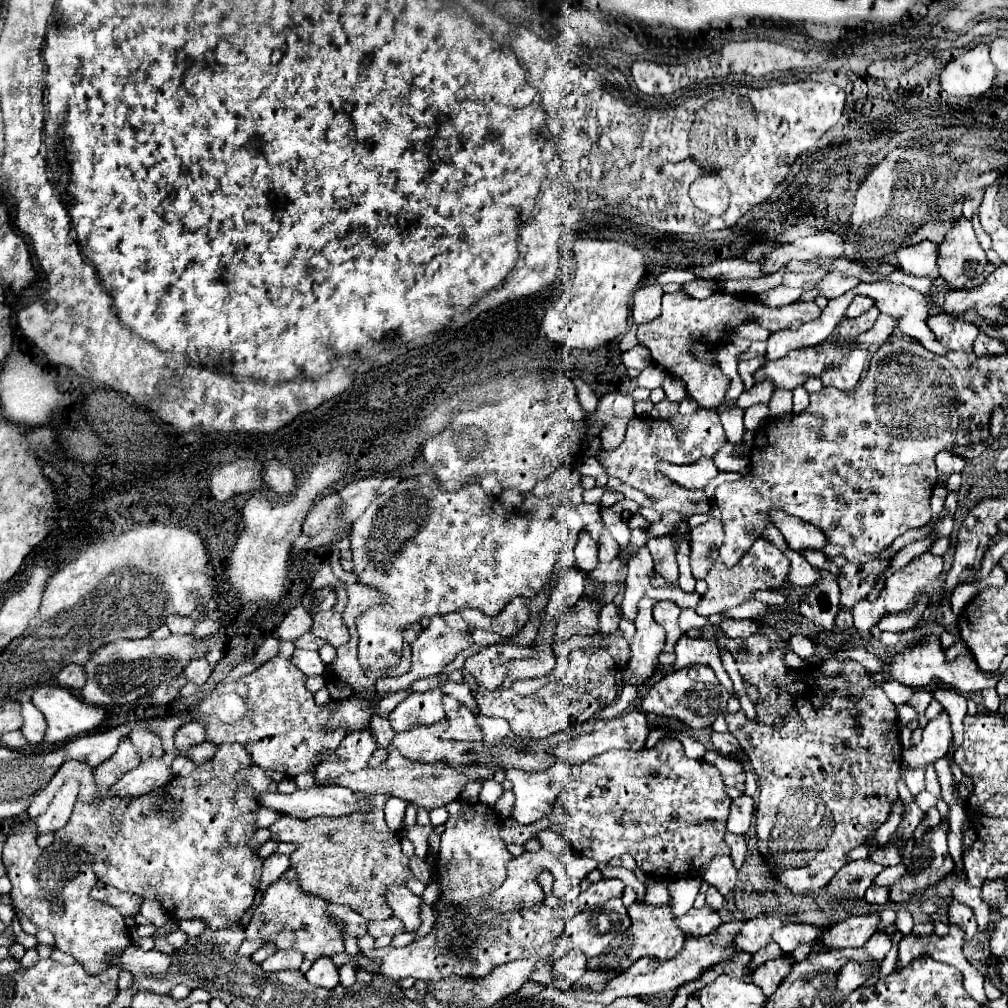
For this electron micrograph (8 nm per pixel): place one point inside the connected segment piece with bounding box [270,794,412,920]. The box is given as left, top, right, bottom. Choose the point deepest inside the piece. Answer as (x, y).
(351, 860)

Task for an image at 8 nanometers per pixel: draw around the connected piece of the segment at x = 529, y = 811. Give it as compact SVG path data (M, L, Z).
M556 762L544 772L506 770L506 780L510 780L516 798L512 818L518 824L532 824L546 816L552 810L554 800L564 784L568 784L568 776L568 762Z

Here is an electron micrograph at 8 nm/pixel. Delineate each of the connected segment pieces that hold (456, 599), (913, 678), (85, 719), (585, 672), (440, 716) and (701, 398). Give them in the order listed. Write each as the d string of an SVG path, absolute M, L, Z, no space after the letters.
M420 474L420 476L414 476L414 478L408 478L408 480L402 480L398 482L398 486L394 486L392 490L388 490L386 494L378 496L368 508L366 512L352 524L352 534L350 534L350 550L352 550L352 562L354 562L354 570L352 574L358 578L360 584L364 586L370 586L370 588L376 588L382 598L380 598L380 606L378 606L378 620L380 624L378 626L370 626L370 630L374 630L374 634L394 634L394 632L404 632L410 624L414 622L420 622L424 616L432 618L432 616L446 616L450 612L460 612L460 610L466 610L466 608L476 608L480 612L484 612L486 616L498 616L504 606L512 600L512 598L518 598L518 596L524 596L524 598L532 598L536 596L546 584L548 580L552 578L552 572L554 572L554 562L558 558L558 554L562 552L562 544L564 544L564 534L560 530L560 526L550 518L550 520L530 520L526 516L520 516L518 512L512 512L508 510L498 498L492 498L488 496L480 484L464 484L460 490L454 490L454 492L448 492L440 486L440 482L432 476L432 474Z
M924 634L916 642L906 644L902 650L898 650L894 654L892 662L888 664L888 672L902 686L924 688L924 686L928 686L932 682L942 682L942 684L952 686L958 692L964 692L964 694L982 692L984 688L996 688L996 684L1002 678L1002 674L980 670L980 666L976 664L976 660L974 660L972 654L958 656L954 660L948 660L946 658L946 650L940 646L940 638L936 634Z
M40 686L34 694L32 694L32 702L34 706L44 714L46 718L46 734L42 738L42 746L52 746L52 744L62 744L66 740L74 740L78 736L84 736L86 732L96 730L102 720L104 720L104 708L96 708L96 706L88 706L84 704L80 698L76 698L70 690L60 688L60 686Z
M580 648L570 654L568 672L556 684L546 684L536 694L520 696L514 694L512 688L486 690L482 684L478 684L478 690L472 692L472 696L480 708L480 714L504 718L510 724L512 732L520 738L542 740L560 730L582 724L610 706L618 698L620 690L616 682L616 670L618 666L606 648Z
M428 690L424 694L410 694L390 712L390 724L394 732L416 728L418 724L436 724L446 718L442 706L442 690Z
M670 292L662 296L662 314L656 320L638 326L638 340L650 350L652 360L658 366L662 366L668 374L674 374L686 382L688 396L696 400L698 406L716 408L722 402L724 390L728 386L728 378L722 374L722 370L716 364L698 362L688 350L688 344L694 340L720 342L724 336L730 334L726 330L734 330L746 318L776 332L776 330L790 328L794 320L804 322L804 304L796 302L782 308L768 308L760 300L752 300L746 296L730 296L724 292L714 292L704 300L692 298L684 292Z

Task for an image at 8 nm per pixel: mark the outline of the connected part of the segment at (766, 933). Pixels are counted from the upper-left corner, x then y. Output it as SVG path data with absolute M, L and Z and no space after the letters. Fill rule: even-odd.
M758 916L758 918L750 920L740 930L740 938L736 938L736 944L744 952L750 952L750 954L758 952L760 948L764 948L772 942L772 932L782 928L782 926L784 926L784 922L774 918L774 916Z

